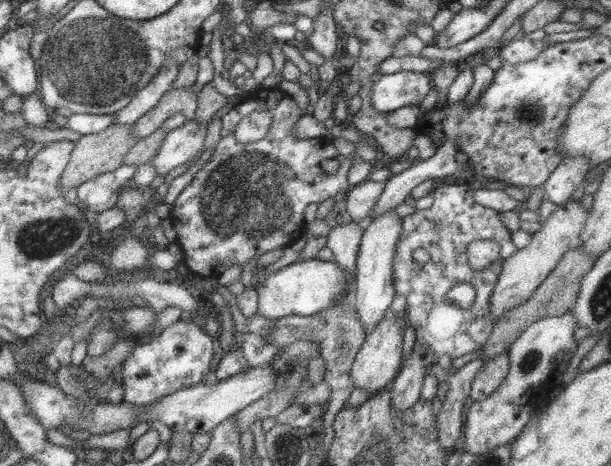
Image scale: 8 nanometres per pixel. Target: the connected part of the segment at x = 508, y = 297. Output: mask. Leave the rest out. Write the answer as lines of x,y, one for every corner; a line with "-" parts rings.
572,199
566,204
556,206
538,231
531,235
530,242
502,261
488,304
490,315
494,319
500,319
508,309
526,301
534,293
537,285
540,285
546,279
546,275
551,273
562,254
575,243
575,239
578,239
587,217
588,213
583,211
580,202
572,201

